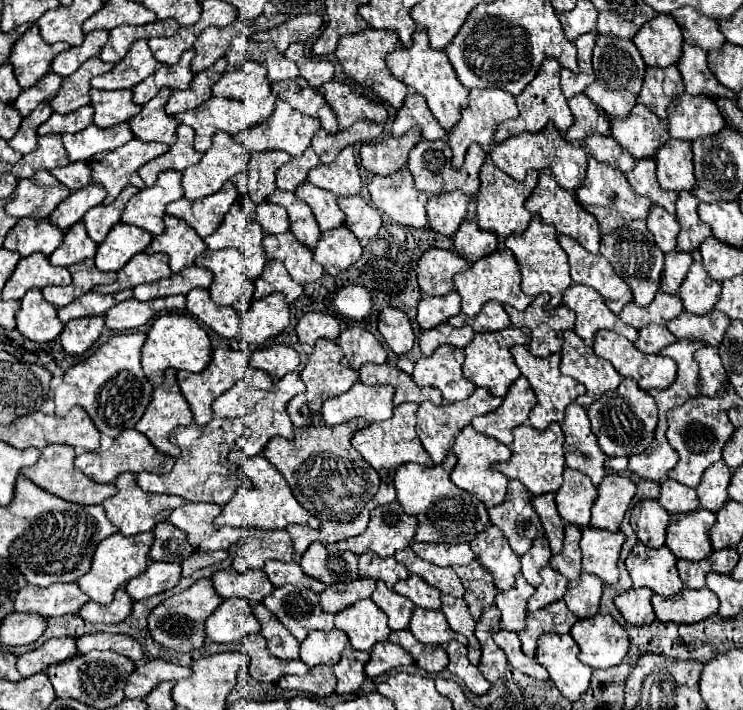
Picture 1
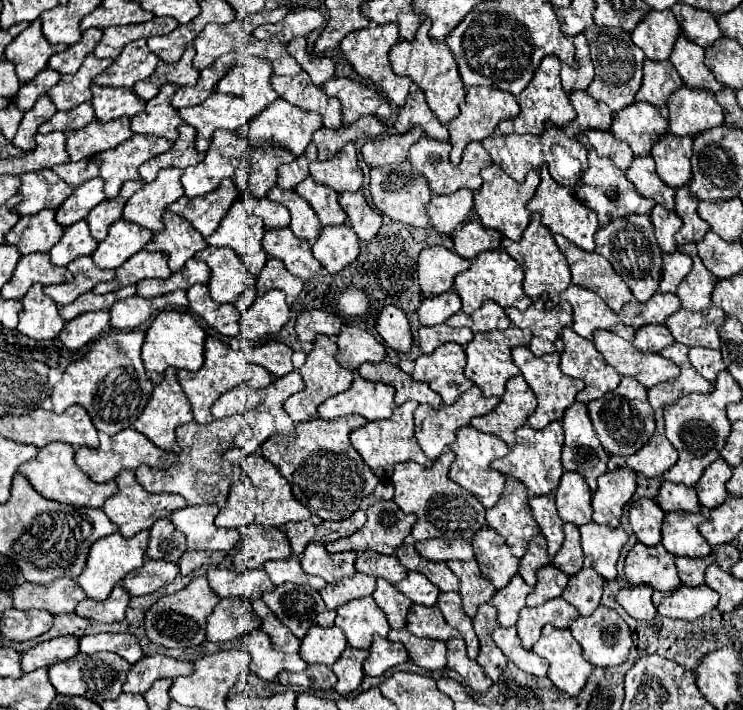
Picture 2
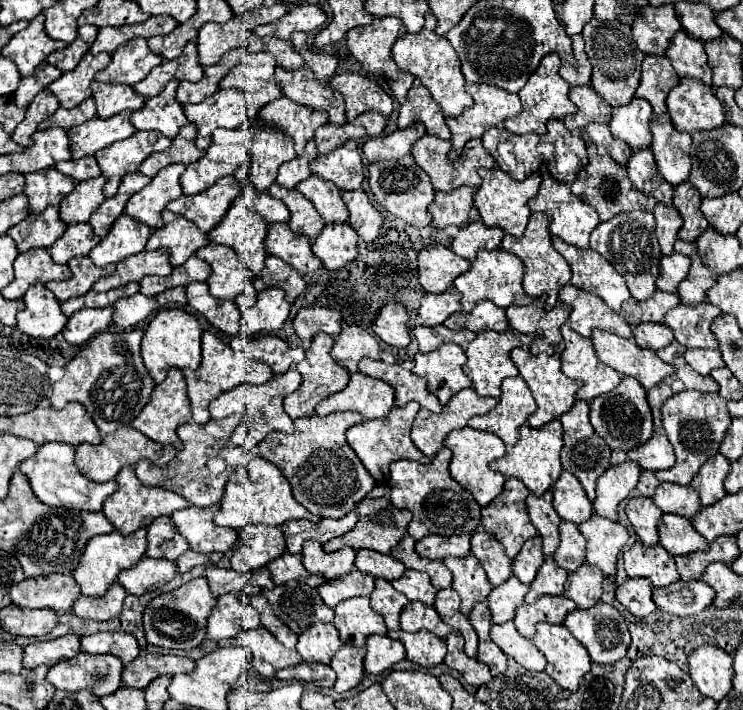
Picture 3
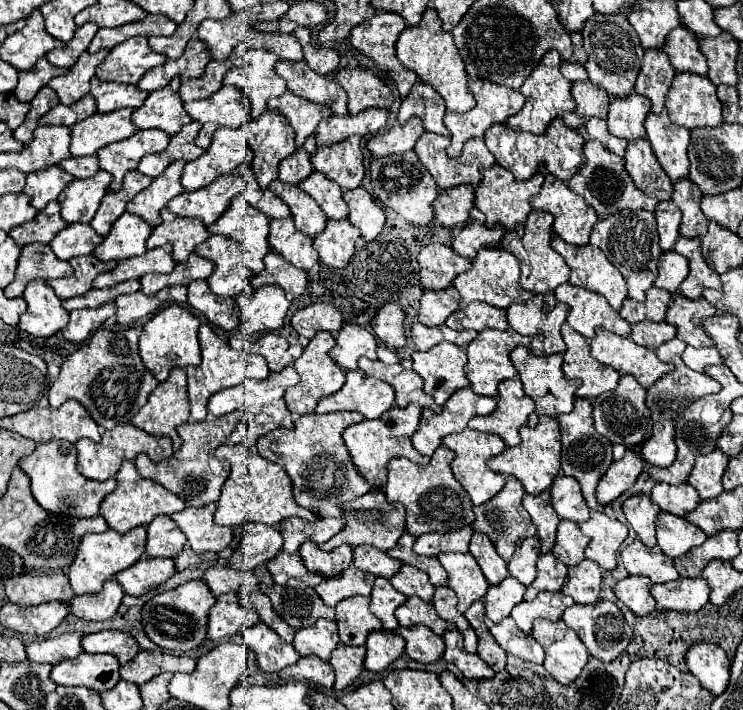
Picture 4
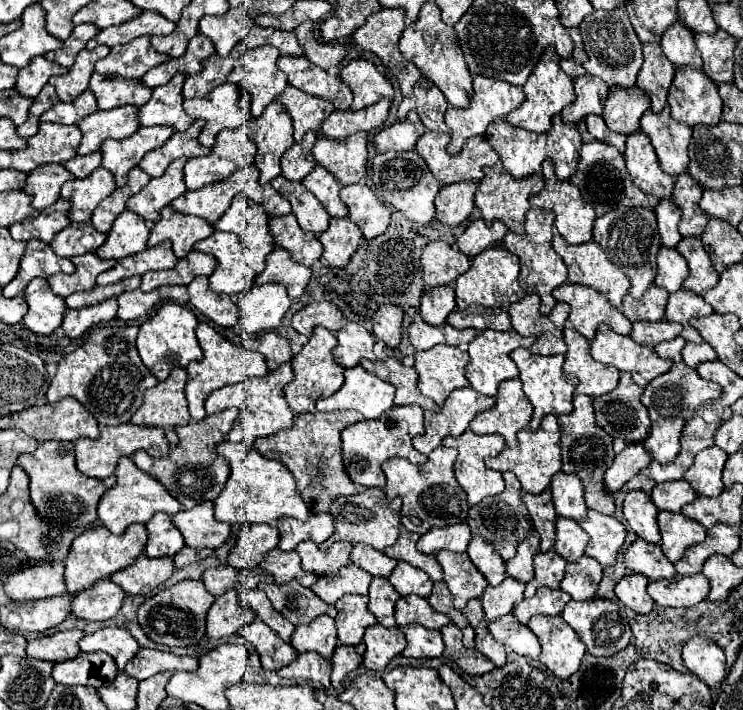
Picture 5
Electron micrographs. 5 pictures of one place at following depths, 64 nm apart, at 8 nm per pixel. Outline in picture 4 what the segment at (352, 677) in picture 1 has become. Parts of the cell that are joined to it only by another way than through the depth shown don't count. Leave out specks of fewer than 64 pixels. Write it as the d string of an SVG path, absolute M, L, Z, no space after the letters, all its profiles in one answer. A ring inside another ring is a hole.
M346 644L336 646L330 658L330 664L336 672L334 690L346 688L360 676L360 672L364 670L364 656L366 656L364 646L346 646Z

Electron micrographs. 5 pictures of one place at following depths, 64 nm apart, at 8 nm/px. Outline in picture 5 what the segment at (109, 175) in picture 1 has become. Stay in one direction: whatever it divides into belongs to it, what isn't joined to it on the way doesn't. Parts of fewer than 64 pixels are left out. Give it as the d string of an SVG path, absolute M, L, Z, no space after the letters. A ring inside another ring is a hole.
M140 126L124 140L106 140L102 144L102 166L114 174L116 186L120 188L126 184L128 172L138 166L144 154L160 148L172 136L172 132L172 126Z

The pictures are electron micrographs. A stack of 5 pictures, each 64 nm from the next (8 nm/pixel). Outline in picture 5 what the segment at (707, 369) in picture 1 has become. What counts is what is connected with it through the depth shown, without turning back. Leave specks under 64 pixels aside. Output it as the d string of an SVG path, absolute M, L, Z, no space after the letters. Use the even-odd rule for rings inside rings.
M686 342L686 346L682 348L682 358L690 368L696 368L704 360L718 360L716 352L706 342L700 342L700 344Z

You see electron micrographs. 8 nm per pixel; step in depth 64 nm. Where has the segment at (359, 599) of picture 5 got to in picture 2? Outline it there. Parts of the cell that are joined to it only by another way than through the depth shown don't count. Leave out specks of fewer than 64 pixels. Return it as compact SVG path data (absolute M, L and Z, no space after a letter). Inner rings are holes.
M372 598L352 600L348 604L342 604L336 612L338 616L334 624L342 628L346 642L352 648L368 650L374 634L380 634L384 638L390 632L384 612L380 612L380 608L374 604Z

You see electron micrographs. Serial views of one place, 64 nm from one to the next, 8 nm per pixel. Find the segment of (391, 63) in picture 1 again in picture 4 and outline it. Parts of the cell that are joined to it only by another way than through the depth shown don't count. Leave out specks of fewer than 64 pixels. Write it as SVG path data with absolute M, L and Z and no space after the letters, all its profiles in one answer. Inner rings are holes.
M426 8L420 22L422 24L418 24L416 28L406 28L400 34L400 38L396 42L398 60L406 68L414 70L424 82L428 82L444 98L448 112L462 114L462 112L472 110L474 108L474 96L468 90L468 74L464 70L464 62L458 54L458 48L454 46L452 34L442 30L438 12L434 8Z

